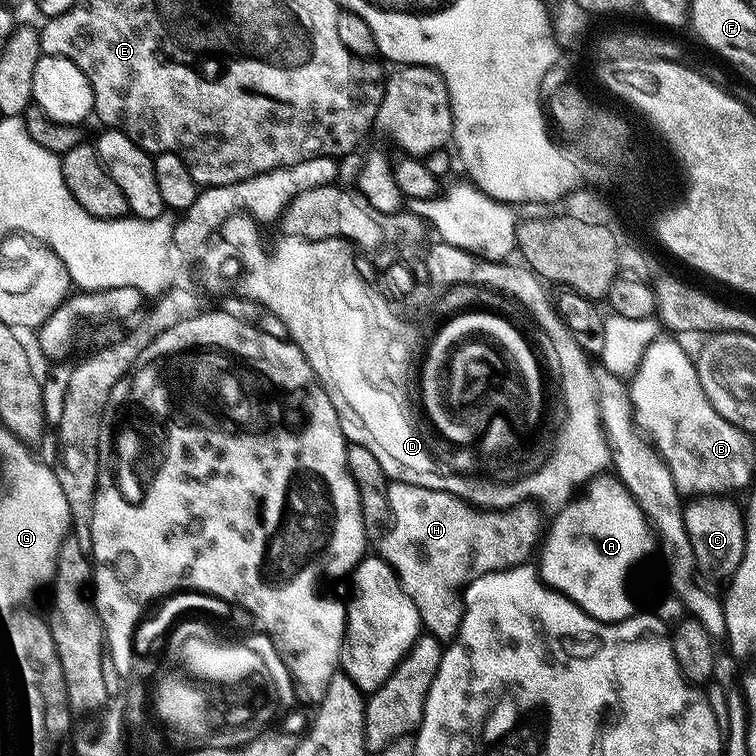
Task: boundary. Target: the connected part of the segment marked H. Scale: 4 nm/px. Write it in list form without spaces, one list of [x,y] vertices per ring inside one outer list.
[[[401,480],[389,483],[388,497],[392,523],[378,542],[378,555],[394,570],[398,582],[402,582],[402,590],[410,594],[410,602],[418,606],[423,631],[441,642],[451,642],[460,633],[464,617],[464,589],[487,572],[501,572],[503,568],[517,568],[525,563],[542,540],[541,509],[532,502],[499,510],[480,508],[449,492],[430,490]]]

